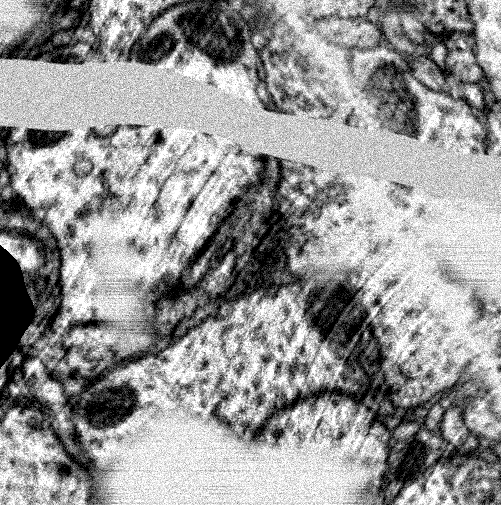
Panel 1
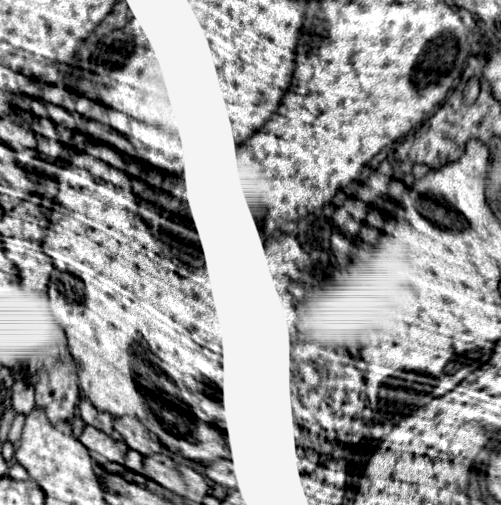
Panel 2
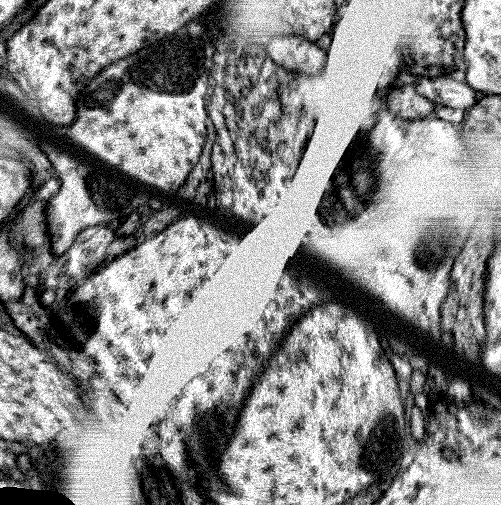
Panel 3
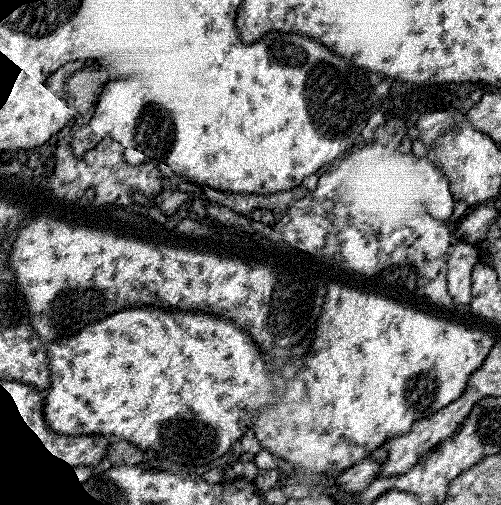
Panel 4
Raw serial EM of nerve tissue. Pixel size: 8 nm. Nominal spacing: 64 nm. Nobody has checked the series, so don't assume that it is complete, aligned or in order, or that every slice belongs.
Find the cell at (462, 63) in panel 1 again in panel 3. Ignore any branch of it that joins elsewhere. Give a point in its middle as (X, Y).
(443, 90)

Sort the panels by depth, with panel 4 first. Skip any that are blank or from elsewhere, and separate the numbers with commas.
4, 3, 2, 1

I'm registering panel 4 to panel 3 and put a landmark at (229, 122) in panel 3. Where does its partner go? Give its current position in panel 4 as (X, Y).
(334, 194)

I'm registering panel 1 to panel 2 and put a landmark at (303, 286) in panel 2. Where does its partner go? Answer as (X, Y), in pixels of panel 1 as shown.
(301, 227)

